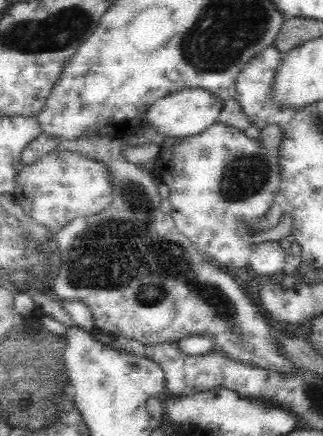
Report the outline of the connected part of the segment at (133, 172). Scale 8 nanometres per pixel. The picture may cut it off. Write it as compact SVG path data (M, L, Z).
M42 131L22 150L22 164L33 164L40 156L54 150L78 151L82 156L104 162L112 180L113 201L102 214L77 218L62 227L53 238L58 243L61 263L51 293L60 301L83 301L92 312L93 327L110 337L122 336L143 344L159 344L208 334L214 340L214 347L208 354L213 351L224 352L230 359L284 376L297 372L299 368L279 351L275 337L271 334L272 328L258 315L258 309L242 293L236 280L222 267L204 259L175 228L173 219L162 213L160 208L163 199L158 191L161 181L159 175L151 174L142 165L125 160L121 152L124 146L121 138L96 136L84 139L79 147L70 140L56 144L52 136Z

